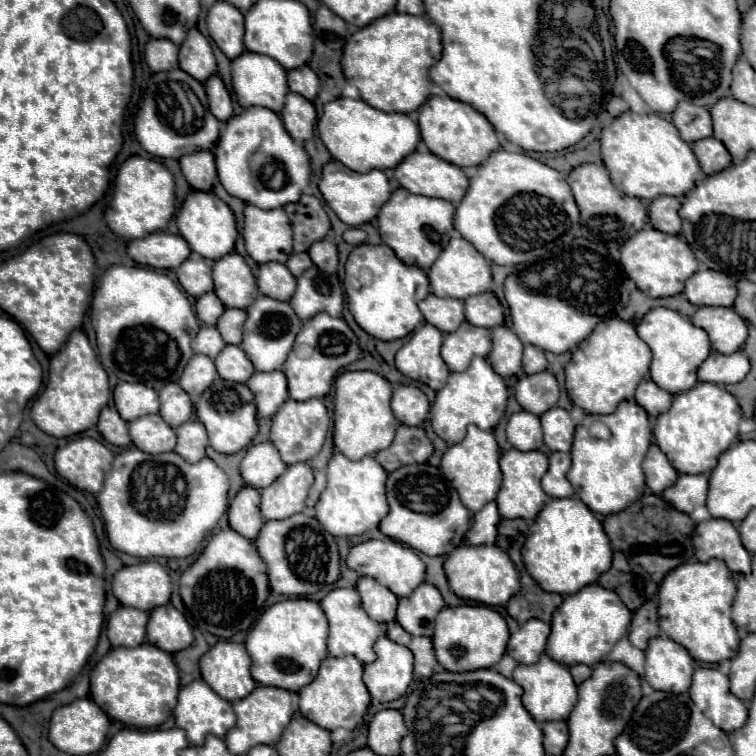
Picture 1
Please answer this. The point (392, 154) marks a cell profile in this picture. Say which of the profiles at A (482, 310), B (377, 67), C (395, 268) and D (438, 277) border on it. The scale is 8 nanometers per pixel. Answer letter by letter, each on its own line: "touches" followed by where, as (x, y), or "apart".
A: apart
B: touches (379, 109)
C: apart
D: apart

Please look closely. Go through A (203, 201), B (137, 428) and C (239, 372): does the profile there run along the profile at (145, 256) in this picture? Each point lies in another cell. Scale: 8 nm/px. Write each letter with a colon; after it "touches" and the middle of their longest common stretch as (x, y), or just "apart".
A: touches (187, 243)
B: apart
C: apart

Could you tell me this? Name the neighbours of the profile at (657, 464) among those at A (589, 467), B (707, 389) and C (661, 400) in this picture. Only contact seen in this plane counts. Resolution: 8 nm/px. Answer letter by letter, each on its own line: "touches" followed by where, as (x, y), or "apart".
A: touches (642, 468)
B: touches (666, 457)
C: apart

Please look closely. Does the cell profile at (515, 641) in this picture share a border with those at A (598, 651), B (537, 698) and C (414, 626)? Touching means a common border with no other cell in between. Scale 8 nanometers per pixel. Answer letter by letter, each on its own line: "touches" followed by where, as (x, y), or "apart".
A: touches (547, 638)
B: touches (531, 663)
C: apart

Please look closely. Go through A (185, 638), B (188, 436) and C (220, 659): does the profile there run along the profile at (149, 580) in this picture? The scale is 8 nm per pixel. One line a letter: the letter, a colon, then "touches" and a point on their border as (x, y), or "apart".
A: touches (159, 607)
B: apart
C: apart

